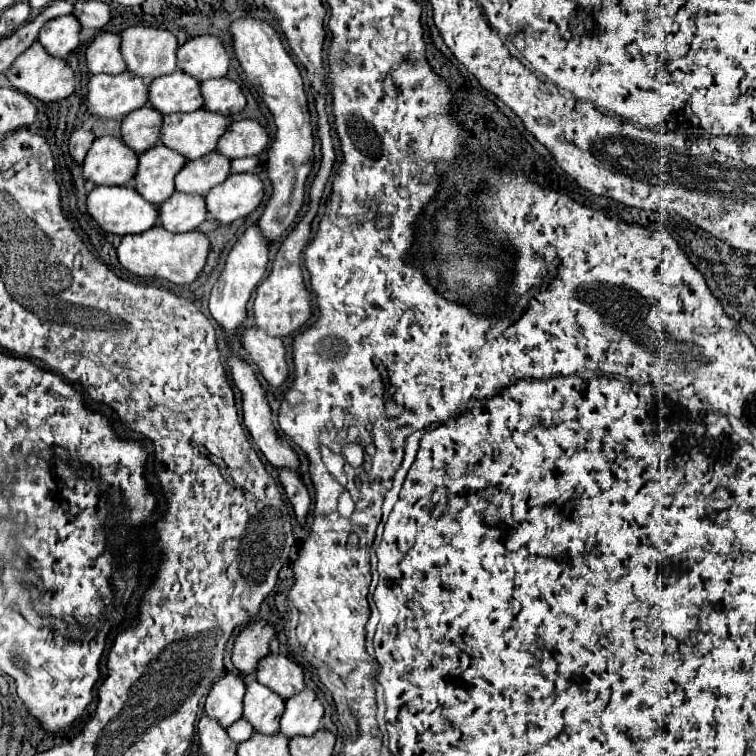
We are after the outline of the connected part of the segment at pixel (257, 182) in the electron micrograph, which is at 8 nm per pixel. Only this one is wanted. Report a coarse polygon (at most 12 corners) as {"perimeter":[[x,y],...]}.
{"perimeter":[[231,174],[207,196],[219,224],[251,214],[263,198],[257,174]]}

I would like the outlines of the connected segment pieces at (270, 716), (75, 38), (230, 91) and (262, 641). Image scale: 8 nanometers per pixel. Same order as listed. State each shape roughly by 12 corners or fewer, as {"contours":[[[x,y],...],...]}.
{"contours":[[[247,680],[243,718],[261,734],[277,734],[285,702]],[[71,14],[49,20],[39,32],[47,54],[67,60],[79,44]],[[229,78],[201,82],[203,108],[233,116],[245,108]],[[251,622],[235,640],[233,666],[255,674],[275,638],[271,624]]]}

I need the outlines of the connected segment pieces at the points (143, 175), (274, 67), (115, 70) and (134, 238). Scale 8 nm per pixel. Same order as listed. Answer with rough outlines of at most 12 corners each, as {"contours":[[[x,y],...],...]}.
{"contours":[[[161,144],[139,154],[135,190],[153,206],[187,160]],[[229,26],[247,82],[275,120],[259,218],[275,240],[303,206],[313,134],[299,68],[279,32]],[[99,34],[85,52],[89,74],[119,74],[119,34]],[[197,230],[123,236],[117,248],[131,274],[191,284],[207,260]]]}

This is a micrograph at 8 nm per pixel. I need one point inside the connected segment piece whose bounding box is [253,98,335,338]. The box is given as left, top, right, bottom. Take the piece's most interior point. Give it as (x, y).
(282, 304)

